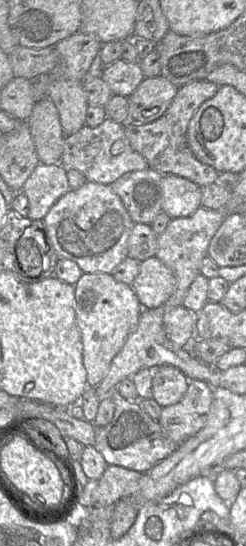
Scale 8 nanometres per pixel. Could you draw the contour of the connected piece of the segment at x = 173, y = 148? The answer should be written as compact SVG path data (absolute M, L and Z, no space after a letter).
M207 79L190 82L179 88L170 107L159 119L147 124L126 122L124 131L133 150L145 158L150 168L162 175L173 174L184 177L201 188L217 183L219 172L199 161L189 148L188 126L199 107L212 98L218 89L219 85Z

